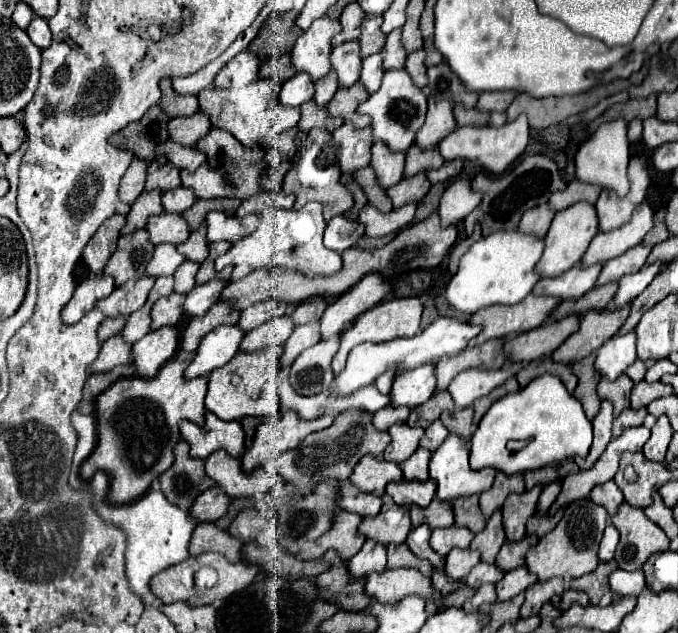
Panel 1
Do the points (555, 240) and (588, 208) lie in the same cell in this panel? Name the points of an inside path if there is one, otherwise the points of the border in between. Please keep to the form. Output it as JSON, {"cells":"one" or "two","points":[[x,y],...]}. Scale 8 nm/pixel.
{"cells":"one","points":[[576,231]]}

